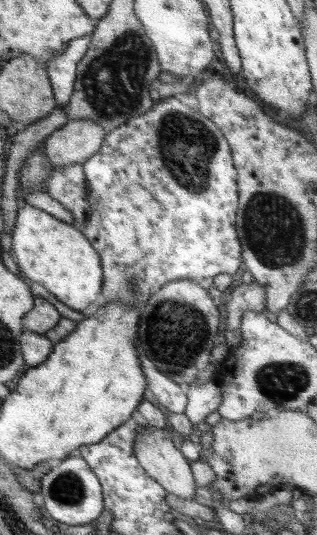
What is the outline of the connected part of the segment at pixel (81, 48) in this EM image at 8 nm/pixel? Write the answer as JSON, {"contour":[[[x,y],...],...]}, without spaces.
{"contour":[[[91,35],[71,40],[63,54],[55,56],[46,64],[56,105],[69,106],[74,94],[75,80],[78,78],[79,60],[87,54],[91,40]]]}

